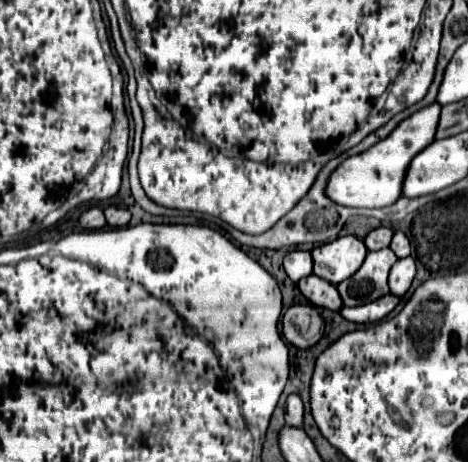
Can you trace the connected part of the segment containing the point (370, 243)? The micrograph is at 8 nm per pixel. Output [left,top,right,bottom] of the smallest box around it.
[365,227,393,251]

